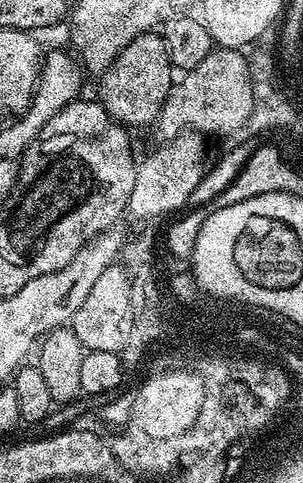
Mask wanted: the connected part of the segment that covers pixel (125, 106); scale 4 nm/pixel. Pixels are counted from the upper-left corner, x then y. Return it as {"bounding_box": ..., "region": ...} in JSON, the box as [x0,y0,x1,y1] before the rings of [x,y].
{"bounding_box":[97,32,173,127],"region":[[[156,32],[141,33],[131,41],[112,61],[107,71],[98,76],[97,99],[110,117],[118,124],[126,127],[132,125],[147,125],[151,121],[156,122],[160,116],[163,103],[173,86],[173,68],[169,62],[169,53],[166,51],[164,38]]]}

